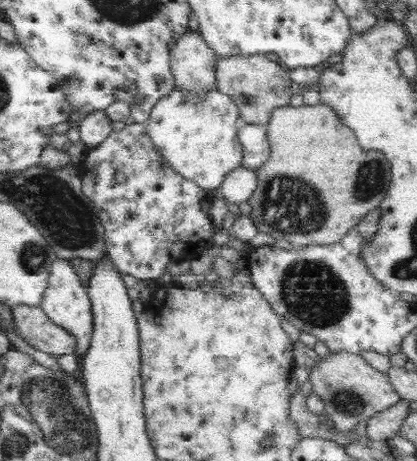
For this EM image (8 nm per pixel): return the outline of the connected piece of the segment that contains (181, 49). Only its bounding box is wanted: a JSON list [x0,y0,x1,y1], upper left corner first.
[171,30,217,94]

